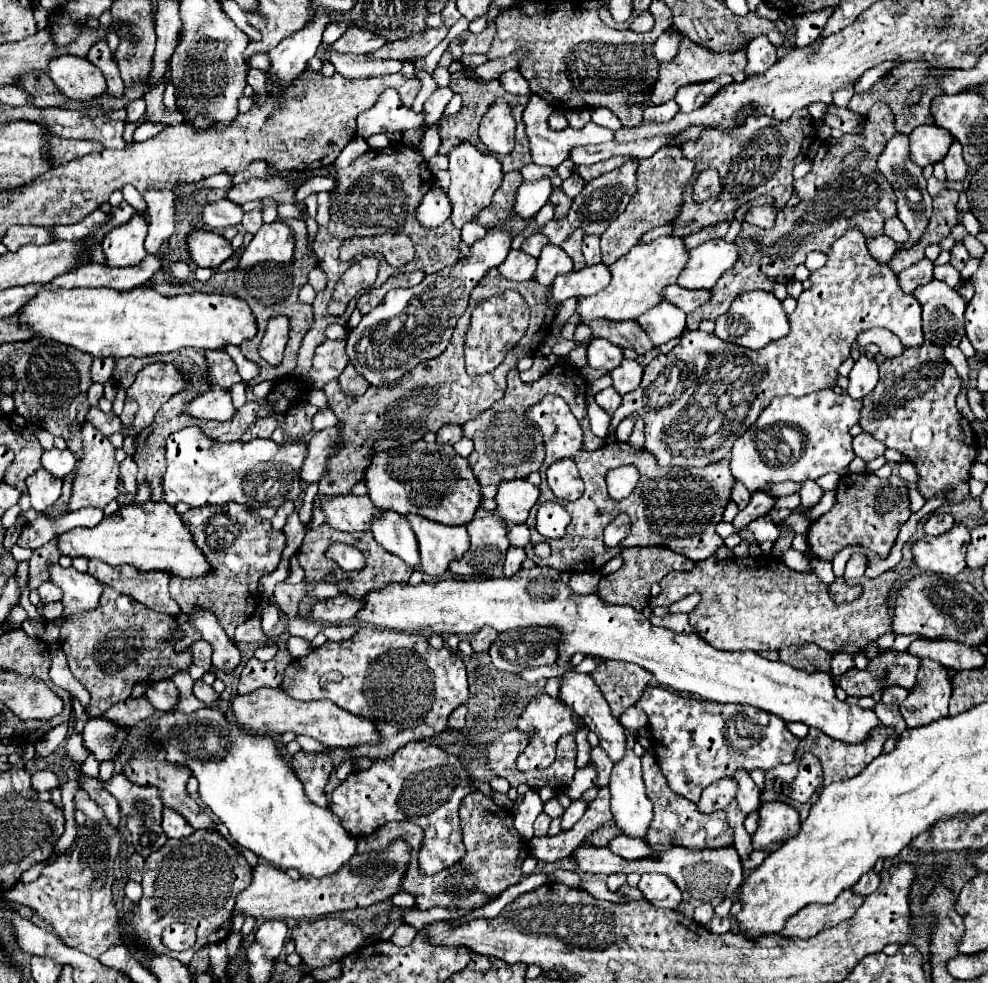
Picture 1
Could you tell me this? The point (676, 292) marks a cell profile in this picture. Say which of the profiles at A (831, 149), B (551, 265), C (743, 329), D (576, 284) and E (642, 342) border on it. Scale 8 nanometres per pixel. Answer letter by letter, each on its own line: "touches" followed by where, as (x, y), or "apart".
A: touches (701, 305)
B: apart
C: apart
D: apart
E: apart

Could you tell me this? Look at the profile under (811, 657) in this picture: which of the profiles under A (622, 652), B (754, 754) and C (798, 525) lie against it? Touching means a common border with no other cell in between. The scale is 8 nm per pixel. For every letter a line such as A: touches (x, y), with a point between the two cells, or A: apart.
A: touches (804, 669)
B: apart
C: apart

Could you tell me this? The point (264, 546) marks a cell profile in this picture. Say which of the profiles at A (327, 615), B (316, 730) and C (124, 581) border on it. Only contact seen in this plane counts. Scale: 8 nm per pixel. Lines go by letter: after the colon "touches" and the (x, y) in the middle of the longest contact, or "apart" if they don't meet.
A: apart
B: apart
C: touches (172, 597)

